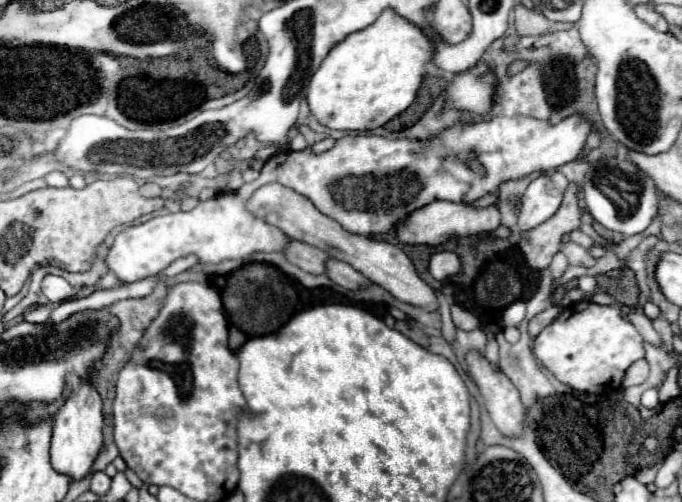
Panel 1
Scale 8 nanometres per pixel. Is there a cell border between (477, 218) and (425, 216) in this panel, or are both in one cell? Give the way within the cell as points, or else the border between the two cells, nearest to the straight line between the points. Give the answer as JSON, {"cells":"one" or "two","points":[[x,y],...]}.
{"cells":"one","points":[[459,217]]}

